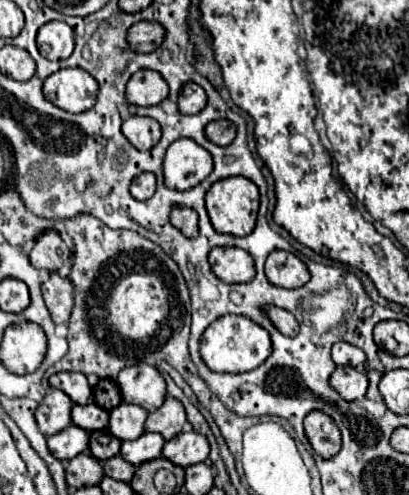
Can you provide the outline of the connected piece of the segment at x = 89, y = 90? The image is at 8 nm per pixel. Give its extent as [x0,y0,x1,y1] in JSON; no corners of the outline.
[43,68,97,112]

